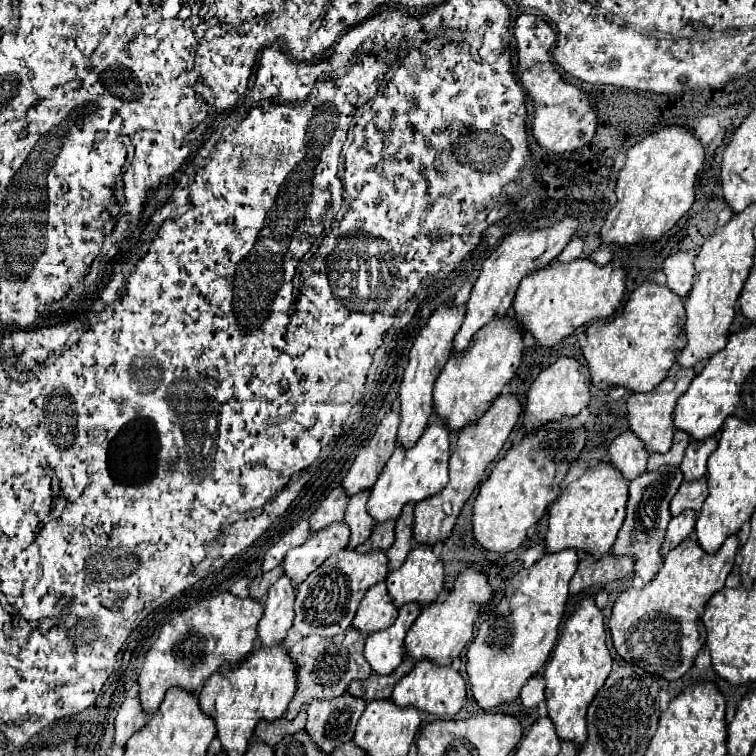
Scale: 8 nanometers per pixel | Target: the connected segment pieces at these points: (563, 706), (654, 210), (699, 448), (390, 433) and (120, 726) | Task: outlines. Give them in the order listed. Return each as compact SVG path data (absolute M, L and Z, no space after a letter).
M587 595L579 609L569 615L561 629L561 637L557 641L555 653L551 653L551 661L547 663L545 677L545 699L551 721L555 723L559 739L573 741L575 745L585 743L587 739L587 707L593 701L593 695L601 689L605 679L609 677L613 667L613 659L607 649L607 633L605 633L605 615L597 607L595 597Z
M683 125L663 127L627 151L625 167L617 177L617 203L605 217L601 239L615 245L633 245L641 239L659 239L693 205L695 179L705 161L705 145L693 129Z
M703 439L703 441L691 441L683 463L681 463L681 471L685 475L685 479L697 479L703 477L707 473L707 459L709 455L717 449L717 439Z
M395 405L385 413L375 435L367 441L367 445L355 457L349 473L345 475L345 479L341 483L349 495L355 495L363 489L373 487L373 483L377 481L379 473L383 471L387 459L395 451L397 429L399 429L399 421L401 421L399 411L401 411L399 405Z
M129 695L123 701L123 705L115 717L115 743L125 745L127 739L133 735L133 731L141 729L145 721L147 721L147 713L141 707L139 695L133 695L133 697Z

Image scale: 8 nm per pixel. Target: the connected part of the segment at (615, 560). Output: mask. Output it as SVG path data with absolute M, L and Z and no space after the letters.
M583 553L579 559L579 567L571 579L569 591L575 595L591 585L609 583L613 579L619 579L627 575L629 571L633 571L633 565L635 565L633 557L627 557L627 555L605 553L601 559L595 559L593 555Z

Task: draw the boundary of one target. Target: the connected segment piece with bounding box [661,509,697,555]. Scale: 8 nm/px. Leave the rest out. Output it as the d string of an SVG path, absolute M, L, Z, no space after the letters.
M687 509L679 515L675 515L667 527L667 537L665 537L665 543L663 543L663 555L667 555L673 547L677 547L683 539L691 537L693 529L695 529L695 511L693 509Z

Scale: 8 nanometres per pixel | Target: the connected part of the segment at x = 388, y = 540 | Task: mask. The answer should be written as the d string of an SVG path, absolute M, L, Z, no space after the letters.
M383 521L373 527L371 537L365 543L361 543L355 551L367 553L373 549L389 549L393 545L393 539L395 539L395 521Z

